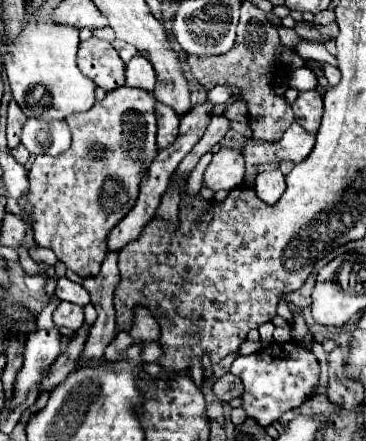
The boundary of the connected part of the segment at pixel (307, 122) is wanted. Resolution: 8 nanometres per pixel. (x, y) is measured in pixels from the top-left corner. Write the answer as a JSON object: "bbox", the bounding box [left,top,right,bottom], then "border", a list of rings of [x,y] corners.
{"bbox":[293,89,323,133],"border":[[[319,89],[299,91],[299,97],[293,103],[293,113],[305,131],[317,133],[323,115],[323,93]]]}

